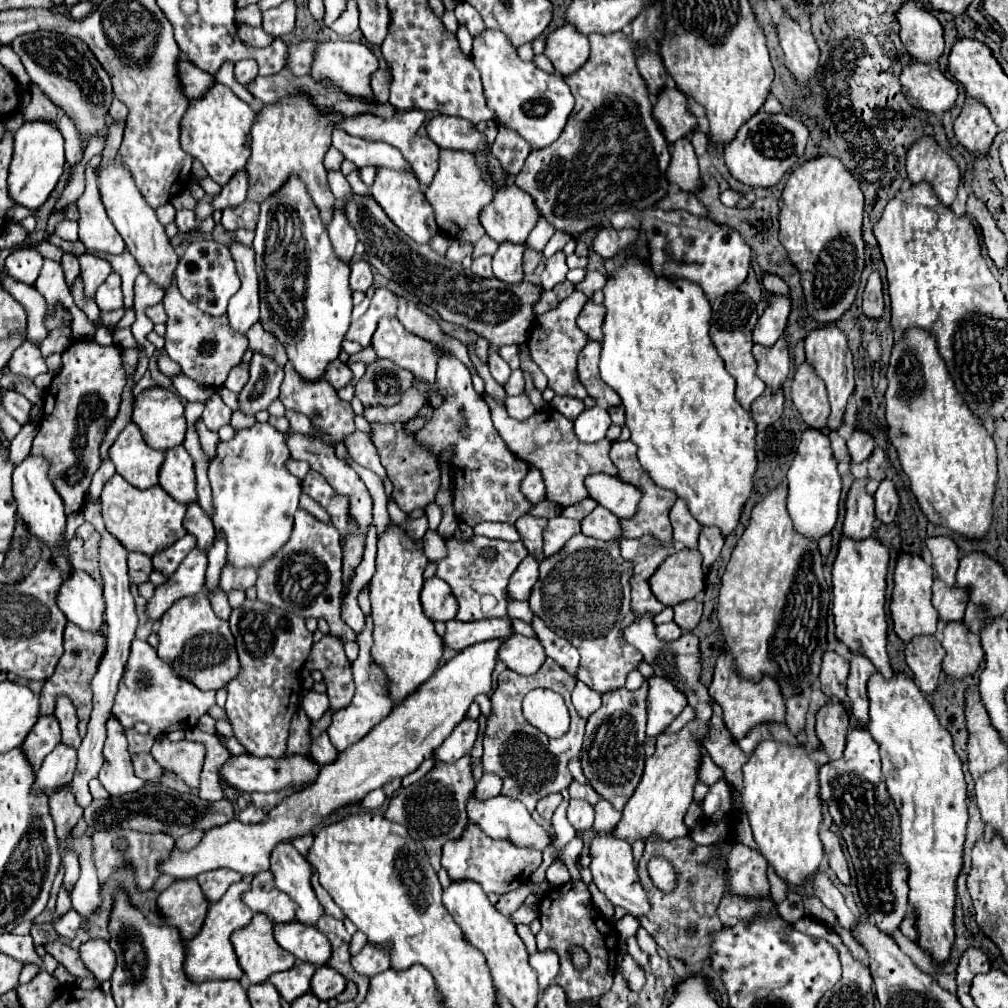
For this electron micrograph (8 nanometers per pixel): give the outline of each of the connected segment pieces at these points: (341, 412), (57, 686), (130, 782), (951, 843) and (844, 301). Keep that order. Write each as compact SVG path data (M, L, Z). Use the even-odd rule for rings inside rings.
M286 362L284 370L286 370L286 376L284 376L284 382L280 386L280 400L284 402L284 406L288 410L296 410L296 412L306 414L312 420L312 424L320 430L314 436L320 436L326 444L334 447L337 443L344 442L344 436L348 436L348 434L352 434L356 430L356 426L354 426L354 410L352 410L350 402L340 400L336 390L324 378L314 380L314 382L304 380L302 376L298 376L298 372L294 370L294 366L290 362Z
M106 620L102 624L102 628L98 632L86 632L82 628L78 628L76 624L68 622L66 630L64 630L64 654L56 666L56 672L52 674L52 678L46 680L42 692L40 692L40 714L42 716L50 716L54 714L54 698L56 696L68 696L70 700L74 700L78 716L80 716L80 736L84 738L87 733L87 724L92 712L92 688L90 682L98 670L100 658L104 654L104 642L106 642Z
M112 716L112 720L108 722L108 740L104 744L104 766L98 774L98 780L112 796L138 792L146 786L146 782L134 774L126 746L128 744L124 744L124 728Z
M874 672L868 680L870 722L868 730L880 744L882 774L900 812L900 852L910 868L910 906L920 916L918 946L934 960L946 962L954 942L956 878L962 870L964 834L968 824L966 782L962 762L952 748L952 736L940 726L932 704L912 678L886 680Z
M836 156L806 160L788 176L782 192L780 240L802 274L808 312L816 322L836 322L856 298L864 270L862 208L860 184Z

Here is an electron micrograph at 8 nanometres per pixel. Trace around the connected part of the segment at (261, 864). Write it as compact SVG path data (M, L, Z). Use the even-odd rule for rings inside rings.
M494 638L458 652L444 666L440 666L428 682L420 684L420 688L406 696L406 700L396 704L386 720L376 724L376 728L372 728L360 742L338 754L332 764L324 766L314 786L284 798L284 802L270 810L260 824L244 824L240 820L232 820L228 824L208 830L194 850L174 850L172 860L168 860L168 864L160 864L162 874L170 874L180 880L194 878L202 872L216 868L230 868L234 872L240 872L242 876L268 870L270 852L278 842L312 832L312 828L336 808L360 802L370 790L384 786L392 778L402 778L414 772L424 760L434 754L444 738L450 736L452 728L460 720L464 720L468 706L474 702L474 698L492 690L492 672L498 662L498 648L502 642L504 638Z

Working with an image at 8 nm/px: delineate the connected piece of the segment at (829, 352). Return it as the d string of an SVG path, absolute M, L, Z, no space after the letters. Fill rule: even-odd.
M824 324L816 330L810 330L808 336L806 336L806 358L812 360L812 366L816 368L816 374L826 384L830 406L832 406L828 426L832 430L838 430L840 424L842 424L846 402L848 402L850 394L854 392L854 364L852 364L852 352L848 348L846 334L836 324Z

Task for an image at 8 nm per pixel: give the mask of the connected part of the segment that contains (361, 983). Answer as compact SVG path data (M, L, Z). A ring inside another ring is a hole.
M330 934L328 940L332 942L332 958L328 960L328 964L330 964L332 968L336 968L340 974L346 974L348 980L356 982L356 986L358 986L358 990L360 990L360 996L364 998L364 994L366 994L366 990L368 990L368 984L370 984L370 978L368 978L368 976L364 978L362 974L354 972L354 968L352 968L352 964L350 964L350 944L344 942L342 938L336 938L336 934Z

